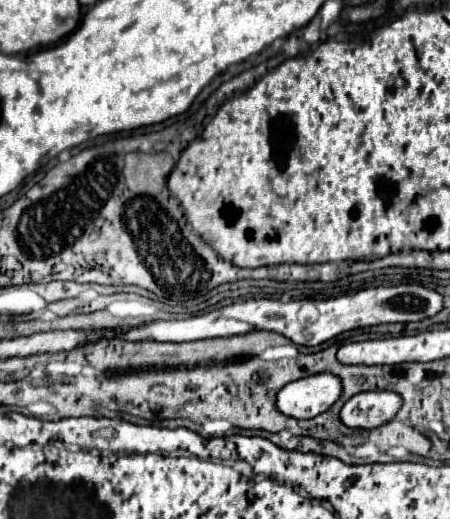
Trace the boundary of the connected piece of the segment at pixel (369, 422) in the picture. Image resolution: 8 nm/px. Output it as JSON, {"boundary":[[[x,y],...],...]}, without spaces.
{"boundary":[[[390,390],[360,392],[344,404],[340,418],[348,428],[370,430],[390,422],[400,410],[400,406],[402,406],[402,396],[396,392]]]}

